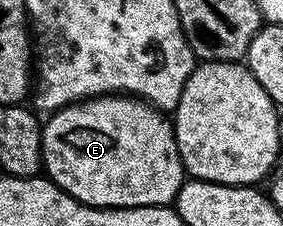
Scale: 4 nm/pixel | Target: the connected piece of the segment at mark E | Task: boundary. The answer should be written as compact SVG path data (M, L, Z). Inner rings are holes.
M104 95L102 97L88 97L85 101L73 101L63 109L56 109L50 114L48 121L42 122L41 128L43 138L41 147L43 148L43 168L47 180L59 189L66 191L73 199L77 199L82 205L93 205L100 209L136 209L146 205L170 206L179 194L185 180L185 170L183 160L177 151L177 139L175 138L175 126L170 120L167 121L162 112L153 105L148 105L146 101L130 95Z

